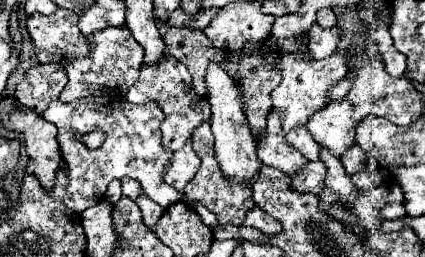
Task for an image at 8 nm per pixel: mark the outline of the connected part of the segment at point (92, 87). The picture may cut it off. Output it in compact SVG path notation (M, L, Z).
M105 29L105 31L97 31L93 35L87 37L89 43L89 57L81 57L75 59L73 63L69 63L65 67L67 75L69 75L69 83L61 93L61 101L75 101L75 99L83 99L89 95L95 97L125 97L129 87L137 81L139 69L143 65L143 51L141 45L133 39L131 31L127 29Z

